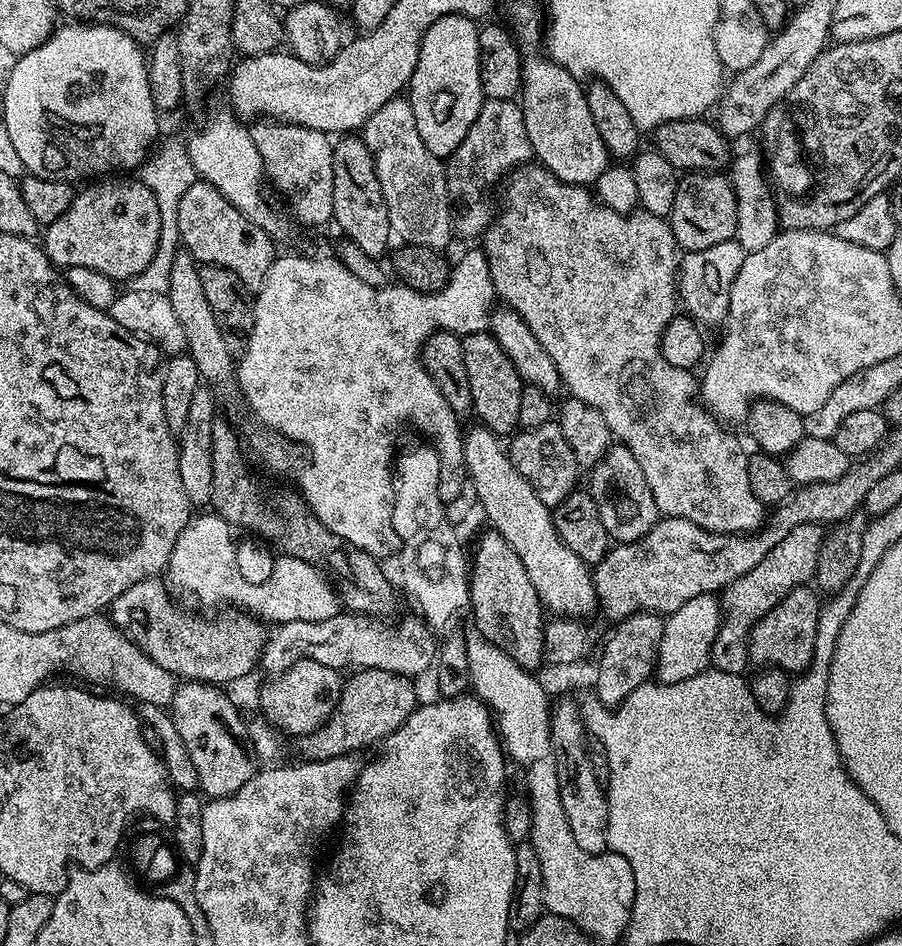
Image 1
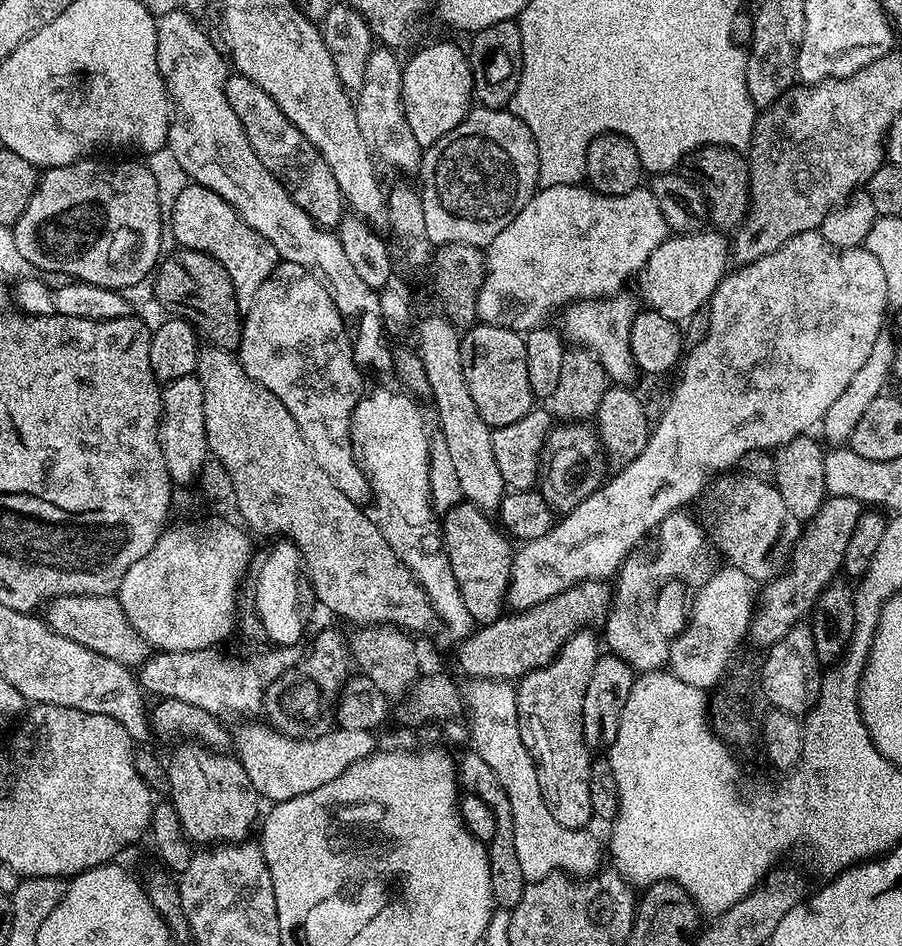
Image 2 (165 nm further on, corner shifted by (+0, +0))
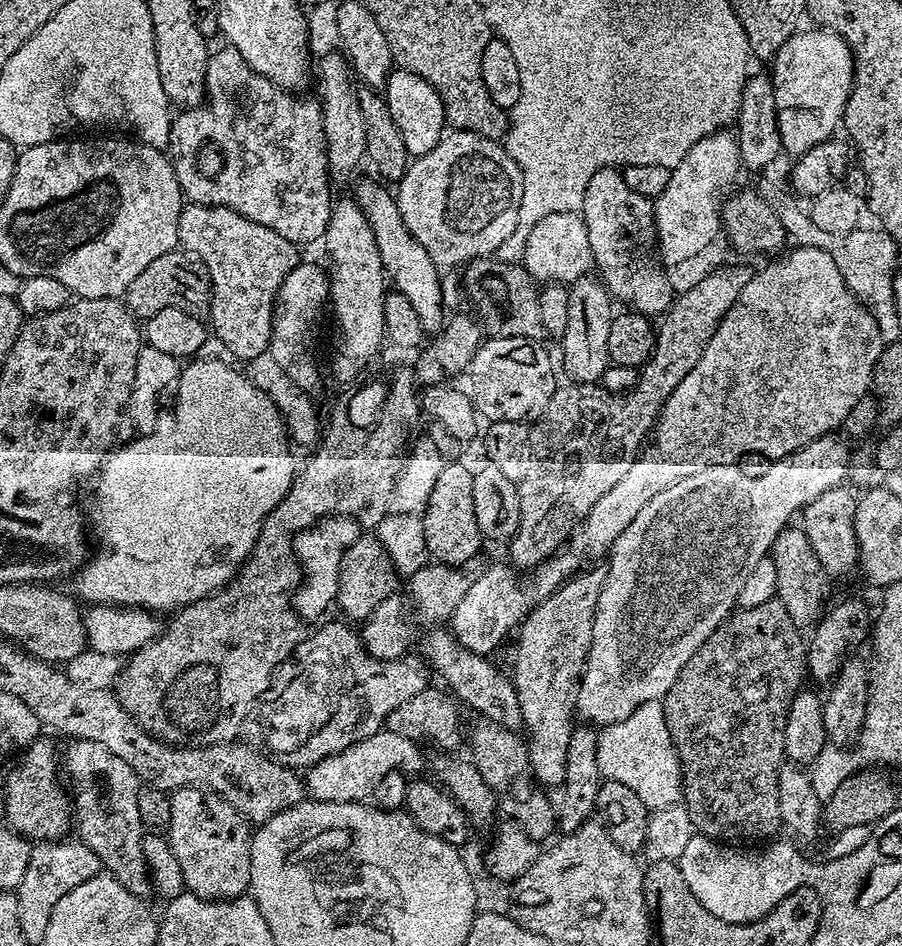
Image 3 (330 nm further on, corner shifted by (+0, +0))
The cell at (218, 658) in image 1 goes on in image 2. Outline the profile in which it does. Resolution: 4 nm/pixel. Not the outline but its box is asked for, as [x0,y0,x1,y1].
[46,595,150,666]

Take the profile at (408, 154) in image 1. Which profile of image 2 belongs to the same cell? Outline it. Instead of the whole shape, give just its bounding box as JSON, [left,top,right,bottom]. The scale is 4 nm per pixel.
[354,46,422,173]

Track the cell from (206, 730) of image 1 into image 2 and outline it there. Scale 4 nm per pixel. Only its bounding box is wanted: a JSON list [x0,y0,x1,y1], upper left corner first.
[166,742,262,846]

